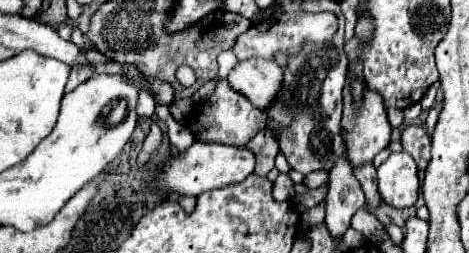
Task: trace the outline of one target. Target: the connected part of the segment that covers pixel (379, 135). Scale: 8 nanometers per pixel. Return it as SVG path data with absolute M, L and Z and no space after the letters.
M348 86L344 88L344 118L342 126L348 126L348 160L354 168L372 162L374 156L390 144L392 128L386 118L386 108L380 94L364 90L364 106L358 110L358 118L352 116L352 98L348 98Z

